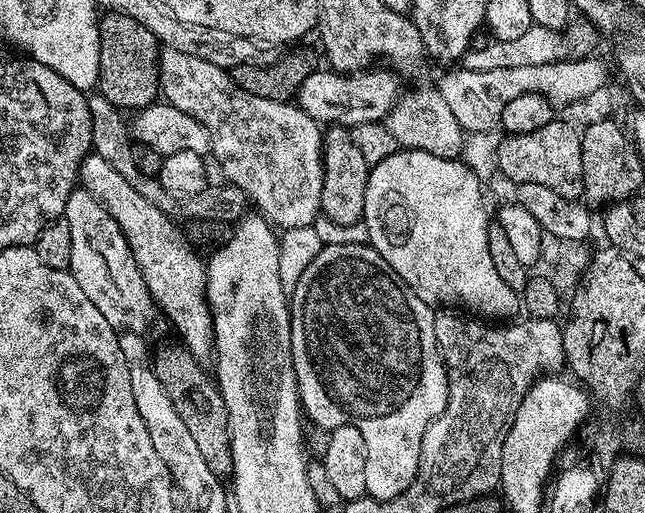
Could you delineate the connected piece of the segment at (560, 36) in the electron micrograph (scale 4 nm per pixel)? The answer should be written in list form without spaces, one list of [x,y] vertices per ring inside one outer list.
[[[587,22],[569,23],[563,30],[547,28],[532,24],[526,34],[519,38],[509,40],[492,40],[485,48],[473,47],[464,53],[462,67],[466,70],[507,70],[509,66],[542,66],[543,64],[555,64],[557,60],[571,60],[584,58],[596,44],[598,29],[596,25]]]

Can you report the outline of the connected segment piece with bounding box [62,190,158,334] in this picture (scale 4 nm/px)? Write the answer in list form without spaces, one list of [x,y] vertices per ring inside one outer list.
[[[85,190],[70,194],[62,218],[70,226],[70,271],[78,286],[82,286],[82,294],[86,294],[86,298],[98,306],[102,318],[106,318],[113,328],[147,333],[147,328],[152,324],[152,315],[157,314],[158,308],[153,303],[118,222]]]

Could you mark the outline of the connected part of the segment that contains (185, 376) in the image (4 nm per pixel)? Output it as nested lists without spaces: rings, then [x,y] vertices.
[[[180,342],[168,344],[165,348],[155,349],[154,367],[158,374],[158,382],[162,382],[162,390],[174,402],[174,410],[182,418],[182,423],[189,428],[194,443],[202,458],[206,458],[206,466],[217,470],[227,469],[232,463],[232,454],[228,447],[228,415],[226,402],[222,398],[216,381],[211,375],[204,373],[205,365],[196,360]]]

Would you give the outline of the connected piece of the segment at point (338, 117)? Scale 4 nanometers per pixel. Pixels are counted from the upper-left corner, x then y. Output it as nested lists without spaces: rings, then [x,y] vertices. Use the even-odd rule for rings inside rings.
[[[335,70],[327,71],[312,71],[294,97],[299,108],[310,114],[310,118],[314,118],[321,126],[339,126],[350,130],[366,122],[379,124],[387,121],[390,110],[402,95],[399,78],[390,72],[361,70],[355,74],[345,74]]]

